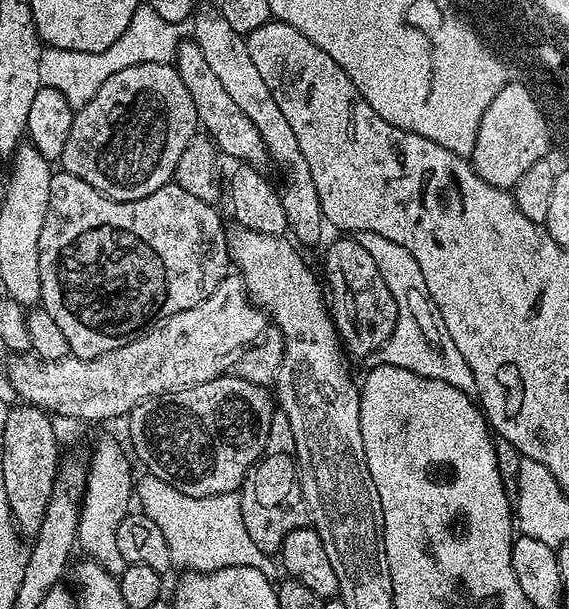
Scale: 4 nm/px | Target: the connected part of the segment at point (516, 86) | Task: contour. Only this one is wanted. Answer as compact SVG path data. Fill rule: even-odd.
M508 80L496 92L496 96L490 99L488 112L482 114L480 128L474 131L474 153L472 155L472 165L482 179L488 184L492 184L501 190L510 190L536 164L541 158L547 157L550 150L550 134L552 126L536 97L535 91L530 90L522 82Z

